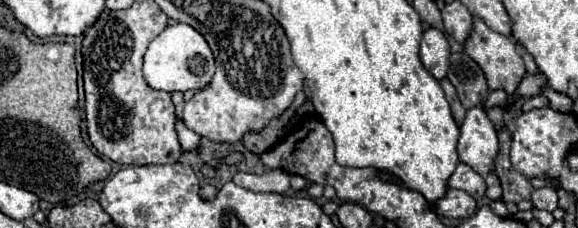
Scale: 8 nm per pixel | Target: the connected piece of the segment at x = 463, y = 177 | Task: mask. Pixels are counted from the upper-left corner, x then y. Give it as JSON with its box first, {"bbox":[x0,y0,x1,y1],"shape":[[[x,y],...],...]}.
{"bbox":[448,164,486,200],"shape":[[[458,164],[454,174],[448,178],[448,188],[458,188],[468,192],[472,198],[480,200],[486,192],[486,182],[484,178],[480,178],[480,174],[476,174],[468,164]]]}

